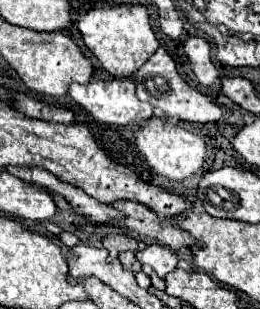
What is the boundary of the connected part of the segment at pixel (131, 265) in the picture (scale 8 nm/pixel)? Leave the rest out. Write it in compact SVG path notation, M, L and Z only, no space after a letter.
M125 251L125 253L121 253L121 255L119 255L119 261L121 261L121 265L123 265L127 271L133 271L133 273L141 271L141 263L137 261L137 257L135 257L133 251Z

